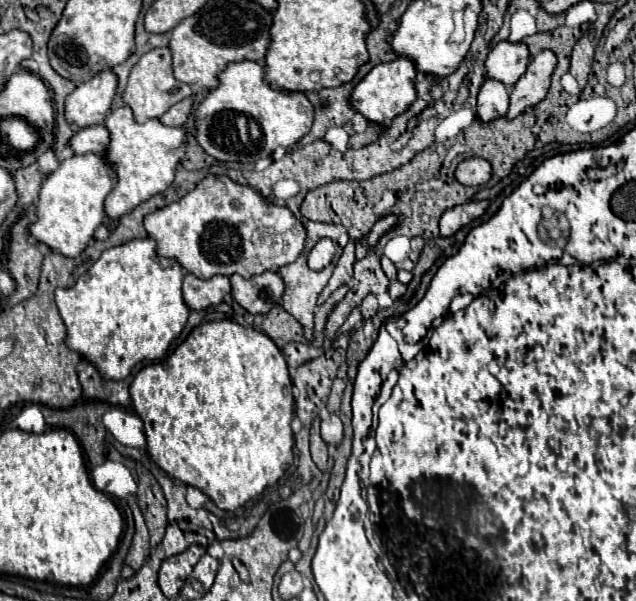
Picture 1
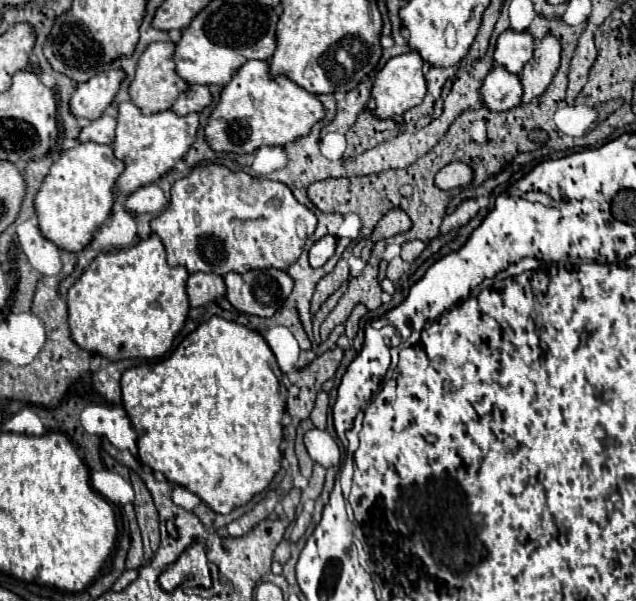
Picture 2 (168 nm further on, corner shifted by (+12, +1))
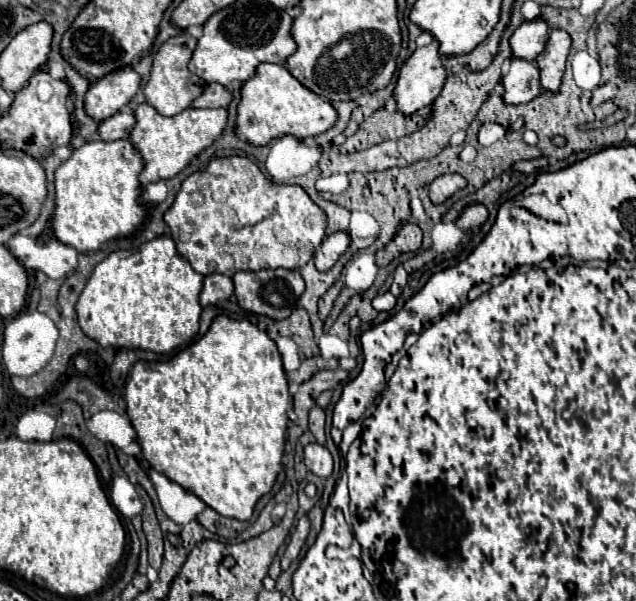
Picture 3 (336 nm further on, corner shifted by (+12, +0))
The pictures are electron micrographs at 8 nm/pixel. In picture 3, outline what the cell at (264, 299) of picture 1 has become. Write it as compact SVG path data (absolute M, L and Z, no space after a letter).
M262 269L256 273L242 271L242 273L236 273L232 281L234 281L234 295L242 309L270 317L274 321L286 319L298 305L300 295L304 293L304 281L300 273L288 271L288 269Z

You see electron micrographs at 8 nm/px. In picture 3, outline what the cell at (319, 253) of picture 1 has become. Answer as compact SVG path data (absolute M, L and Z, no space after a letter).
M338 231L338 233L332 233L328 235L320 249L314 253L314 263L316 263L316 269L318 271L328 271L336 261L338 257L346 251L346 247L350 245L350 237L348 233L344 231Z

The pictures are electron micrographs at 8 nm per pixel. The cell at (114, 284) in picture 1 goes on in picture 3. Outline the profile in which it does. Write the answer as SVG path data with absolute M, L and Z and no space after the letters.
M156 237L136 249L114 251L94 267L92 277L88 279L76 303L78 325L82 327L86 337L94 339L102 347L144 349L160 355L172 353L176 347L188 343L198 333L198 319L202 311L198 295L202 279L204 275L196 273L190 263L176 253L176 245L170 237Z

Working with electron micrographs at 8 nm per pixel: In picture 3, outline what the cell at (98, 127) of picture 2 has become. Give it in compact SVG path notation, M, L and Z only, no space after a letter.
M118 111L116 115L108 117L106 121L100 121L98 135L102 141L126 139L130 135L132 123L134 123L134 115L130 111Z

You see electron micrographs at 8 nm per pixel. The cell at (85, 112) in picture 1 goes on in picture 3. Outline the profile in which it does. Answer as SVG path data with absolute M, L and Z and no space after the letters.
M132 67L112 71L90 85L84 95L84 111L94 121L104 121L112 117L120 107L128 105L138 89L140 75Z

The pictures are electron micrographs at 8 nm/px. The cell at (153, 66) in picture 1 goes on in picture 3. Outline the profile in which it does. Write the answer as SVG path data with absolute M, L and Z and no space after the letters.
M188 31L178 33L176 37L162 43L158 53L154 55L154 63L150 69L150 79L144 87L146 103L152 105L160 115L178 115L180 111L188 109L192 99L196 99L204 91L204 81L188 71L188 59L196 47L196 37L192 37Z

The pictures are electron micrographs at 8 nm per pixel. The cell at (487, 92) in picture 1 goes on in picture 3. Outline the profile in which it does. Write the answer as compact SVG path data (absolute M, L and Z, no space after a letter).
M512 59L508 75L502 77L504 85L504 103L508 105L520 105L528 103L540 93L540 81L538 81L536 63L528 63L524 59Z

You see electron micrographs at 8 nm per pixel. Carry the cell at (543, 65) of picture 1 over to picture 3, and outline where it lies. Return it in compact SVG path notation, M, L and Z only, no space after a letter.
M552 29L544 51L536 57L536 65L540 69L540 89L556 91L560 87L560 79L564 75L566 57L570 51L570 35L560 29Z

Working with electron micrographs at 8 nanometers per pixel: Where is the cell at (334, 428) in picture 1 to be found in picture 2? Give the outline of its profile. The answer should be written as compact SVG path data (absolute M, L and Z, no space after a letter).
M312 428L310 432L306 432L304 446L306 446L310 458L316 464L322 464L324 468L332 468L340 460L340 450L338 450L336 442L332 440L332 436L326 430Z

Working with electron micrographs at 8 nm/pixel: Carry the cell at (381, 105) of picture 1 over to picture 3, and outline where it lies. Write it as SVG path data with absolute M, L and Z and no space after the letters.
M432 41L426 47L416 47L416 51L404 61L404 65L398 73L398 79L396 79L396 87L392 91L392 95L396 99L396 111L402 115L412 115L412 113L432 105L432 101L440 95L444 81L446 81L444 57L438 53L436 41Z

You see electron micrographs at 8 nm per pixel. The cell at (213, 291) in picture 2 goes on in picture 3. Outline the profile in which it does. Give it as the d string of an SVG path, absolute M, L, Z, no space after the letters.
M220 273L206 275L202 283L202 291L200 291L200 305L208 307L220 299L228 299L232 291L234 291L234 285L228 275L220 275Z

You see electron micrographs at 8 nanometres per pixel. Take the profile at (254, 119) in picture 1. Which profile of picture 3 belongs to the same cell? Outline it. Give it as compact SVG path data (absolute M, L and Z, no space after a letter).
M260 63L254 77L244 81L236 109L234 133L240 141L256 147L268 145L276 137L294 135L298 139L316 137L336 123L334 107L298 83L284 65Z

